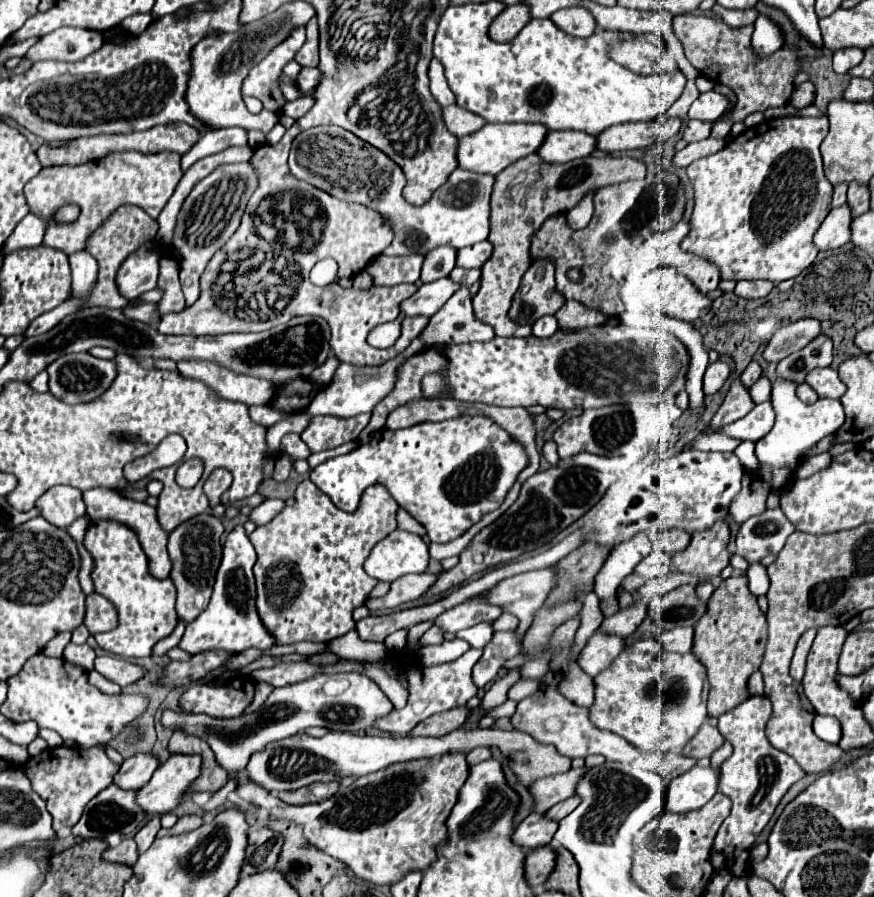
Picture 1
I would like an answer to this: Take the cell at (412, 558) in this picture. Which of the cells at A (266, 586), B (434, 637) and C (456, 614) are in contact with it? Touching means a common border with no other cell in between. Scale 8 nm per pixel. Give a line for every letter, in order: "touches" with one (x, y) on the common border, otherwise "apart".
A: touches (369, 554)
B: apart
C: apart

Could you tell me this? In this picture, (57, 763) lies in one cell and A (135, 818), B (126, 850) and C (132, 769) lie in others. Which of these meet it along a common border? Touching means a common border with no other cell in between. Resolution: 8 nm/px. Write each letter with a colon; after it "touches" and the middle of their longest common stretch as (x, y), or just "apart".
A: touches (87, 803)
B: apart
C: touches (115, 774)

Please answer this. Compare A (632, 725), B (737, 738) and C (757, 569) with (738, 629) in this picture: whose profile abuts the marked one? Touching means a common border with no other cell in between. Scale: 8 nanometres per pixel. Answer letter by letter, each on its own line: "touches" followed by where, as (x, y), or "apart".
A: touches (706, 679)
B: touches (733, 707)
C: touches (748, 586)

